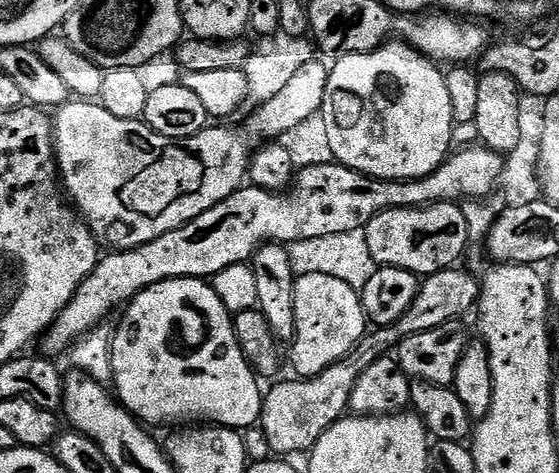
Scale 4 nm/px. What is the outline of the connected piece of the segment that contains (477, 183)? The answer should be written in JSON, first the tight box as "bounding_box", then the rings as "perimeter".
{"bounding_box":[42,145,504,357],"perimeter":[[[469,145],[463,150],[449,154],[441,163],[440,168],[431,171],[421,179],[375,179],[369,175],[358,173],[349,167],[342,167],[333,161],[318,167],[302,167],[295,172],[294,182],[283,193],[268,191],[264,187],[251,185],[241,186],[226,201],[206,209],[190,222],[183,223],[170,233],[162,233],[154,241],[146,245],[138,245],[129,251],[108,253],[99,260],[96,268],[84,278],[80,287],[74,293],[72,300],[58,313],[51,327],[44,332],[42,344],[43,354],[57,357],[69,350],[76,340],[93,331],[99,326],[118,303],[124,305],[140,291],[145,291],[150,285],[161,283],[167,279],[203,279],[211,280],[212,276],[222,273],[222,269],[230,269],[230,265],[248,263],[252,255],[265,243],[283,243],[285,245],[308,238],[328,237],[331,234],[351,233],[354,230],[365,230],[368,222],[376,215],[386,210],[398,210],[402,207],[425,207],[428,204],[463,200],[482,200],[497,190],[500,175],[503,172],[504,159],[490,148],[483,145]]]}

